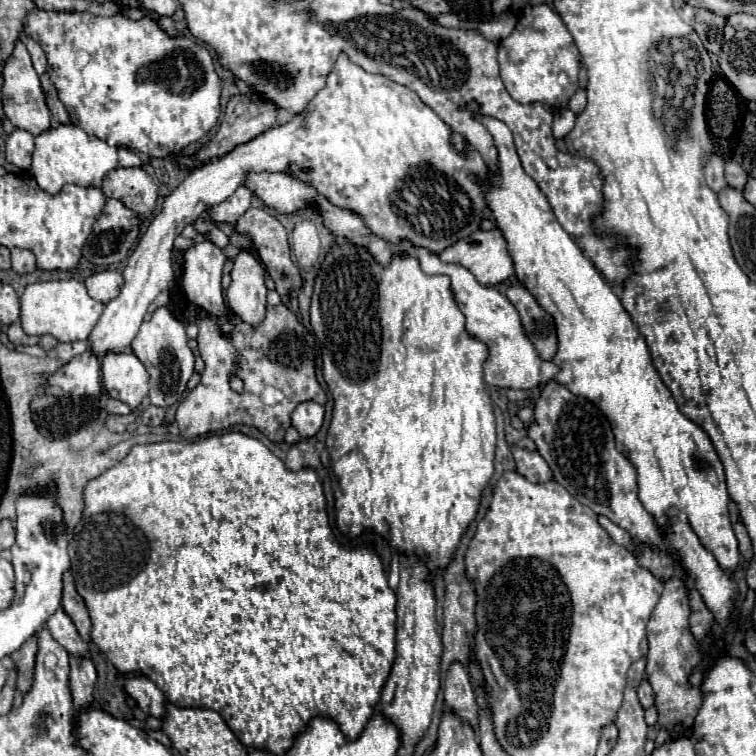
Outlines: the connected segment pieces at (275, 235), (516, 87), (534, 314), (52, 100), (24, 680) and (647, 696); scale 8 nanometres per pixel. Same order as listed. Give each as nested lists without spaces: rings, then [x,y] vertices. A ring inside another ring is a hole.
[[[249,208],[235,224],[235,228],[241,232],[241,234],[247,234],[253,242],[253,250],[259,254],[261,262],[265,264],[267,268],[267,274],[275,280],[275,290],[279,296],[285,296],[289,294],[293,288],[301,288],[303,280],[301,280],[301,274],[299,274],[299,268],[291,262],[291,250],[289,250],[289,242],[287,242],[287,232],[285,228],[281,226],[281,222],[271,216],[267,210],[263,208]]]
[[[539,4],[539,6],[525,6],[523,8],[523,16],[519,18],[515,30],[511,32],[511,36],[507,36],[505,40],[499,42],[499,66],[501,66],[501,78],[505,82],[507,92],[523,104],[529,102],[543,102],[547,106],[551,106],[553,110],[559,110],[563,106],[567,106],[567,100],[575,94],[575,90],[579,88],[577,76],[579,76],[579,50],[567,30],[567,26],[563,24],[561,16],[551,10],[547,4]]]
[[[511,286],[507,290],[507,300],[517,308],[519,318],[523,322],[523,330],[531,342],[535,342],[535,350],[539,350],[541,358],[551,360],[557,352],[557,332],[553,318],[535,302],[525,286]]]
[[[41,74],[41,76],[39,76],[39,80],[41,80],[41,88],[43,88],[43,92],[45,92],[47,108],[49,108],[49,112],[51,112],[53,122],[57,122],[57,124],[67,124],[67,122],[69,122],[67,110],[63,108],[61,100],[57,98],[57,92],[55,92],[55,88],[53,88],[51,80],[49,80],[49,74]]]
[[[37,636],[27,640],[19,652],[15,652],[11,658],[15,660],[19,668],[17,678],[17,690],[25,696],[33,684],[33,668],[35,668],[35,654],[37,654]]]
[[[643,680],[639,684],[639,700],[641,700],[641,706],[643,708],[653,706],[653,690],[651,690],[651,684],[647,680]]]

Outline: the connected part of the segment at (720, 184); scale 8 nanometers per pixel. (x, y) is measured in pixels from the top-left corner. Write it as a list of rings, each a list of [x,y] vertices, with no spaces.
[[[713,154],[705,166],[705,178],[707,178],[707,184],[713,192],[721,192],[723,188],[727,188],[727,182],[725,182],[725,174],[723,174],[723,158]]]

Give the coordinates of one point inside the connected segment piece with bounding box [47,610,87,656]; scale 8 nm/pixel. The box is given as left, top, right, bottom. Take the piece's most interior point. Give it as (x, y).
(62, 628)

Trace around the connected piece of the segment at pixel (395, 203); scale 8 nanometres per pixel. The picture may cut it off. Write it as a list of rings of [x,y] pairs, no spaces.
[[[339,54],[331,74],[327,76],[327,86],[317,92],[317,96],[311,100],[311,106],[307,106],[307,110],[303,110],[301,114],[295,114],[287,124],[273,126],[271,130],[259,134],[257,138],[235,146],[223,158],[211,160],[201,168],[193,168],[193,172],[163,200],[161,212],[153,218],[139,246],[127,260],[127,266],[123,270],[125,284],[121,288],[121,294],[115,300],[105,304],[103,314],[89,336],[93,354],[101,358],[107,352],[123,352],[125,348],[129,348],[131,340],[139,332],[139,326],[143,324],[143,316],[149,304],[157,298],[161,290],[167,290],[173,280],[171,250],[173,250],[175,236],[181,234],[181,230],[187,224],[195,222],[205,210],[205,206],[227,200],[245,182],[247,172],[263,172],[263,170],[283,172],[289,166],[309,168],[311,172],[301,176],[309,180],[335,206],[359,212],[365,218],[367,226],[373,230],[373,234],[391,242],[407,238],[413,244],[429,248],[435,254],[439,254],[447,246],[455,244],[461,236],[467,236],[469,230],[473,232],[475,228],[479,228],[483,210],[487,206],[483,200],[485,190],[469,180],[471,172],[477,172],[479,168],[481,172],[485,172],[487,166],[483,158],[479,162],[475,158],[457,154],[449,144],[449,134],[451,134],[451,128],[427,104],[423,104],[413,90],[407,90],[407,86],[391,82],[383,74],[369,74],[361,66],[355,66],[347,58],[347,54]]]

